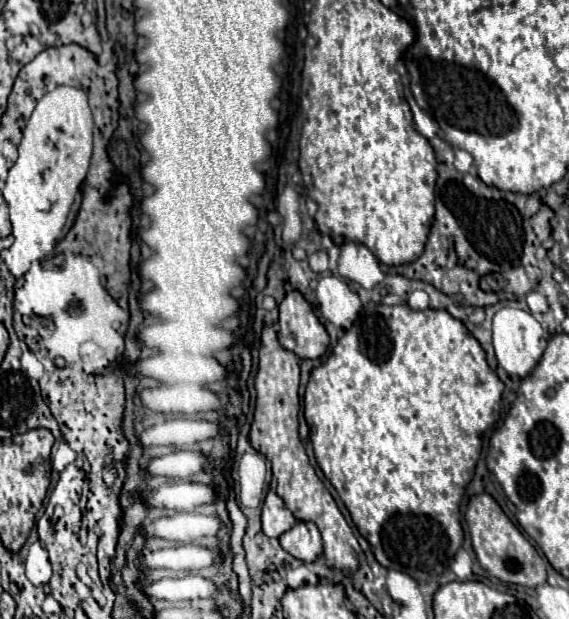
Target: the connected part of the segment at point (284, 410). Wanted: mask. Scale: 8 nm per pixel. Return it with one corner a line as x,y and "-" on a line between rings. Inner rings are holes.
263,326
261,346
259,346
259,370
255,376
255,416
249,430
251,446
261,452
273,468
273,478
277,480
277,494
289,506
297,520
311,520
317,524
323,546
325,560
333,568
357,570
359,566
359,546
353,530
347,526
343,514
337,510
333,496
325,490
325,484
317,478
309,458
299,442
299,360
293,352
285,350
273,326

